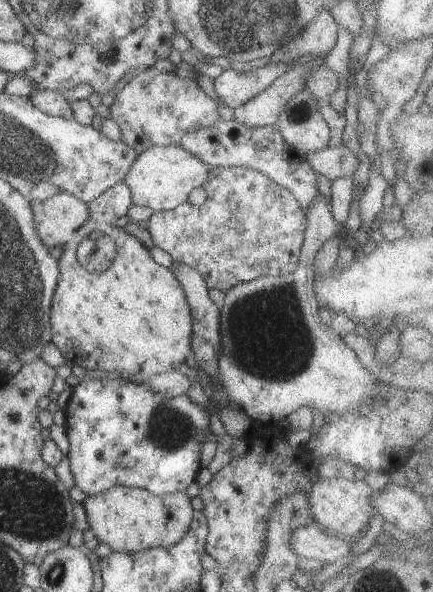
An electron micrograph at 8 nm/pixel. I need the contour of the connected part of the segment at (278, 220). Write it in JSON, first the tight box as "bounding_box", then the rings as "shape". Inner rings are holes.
{"bounding_box":[146,166,307,293],"shape":[[[228,166],[211,167],[208,171],[207,179],[203,182],[201,187],[206,193],[206,197],[204,198],[204,202],[199,206],[194,206],[194,204],[185,201],[178,204],[178,206],[174,206],[172,210],[153,212],[146,224],[154,247],[158,247],[159,249],[164,250],[164,252],[167,252],[173,262],[180,262],[180,264],[192,268],[192,270],[202,277],[207,288],[216,288],[216,290],[220,290],[220,292],[223,293],[230,290],[230,287],[233,287],[238,283],[243,283],[259,276],[287,275],[288,273],[294,272],[299,261],[299,252],[307,224],[304,210],[302,210],[298,201],[288,189],[281,187],[269,176],[266,176],[263,172],[257,171],[256,169]]]}

